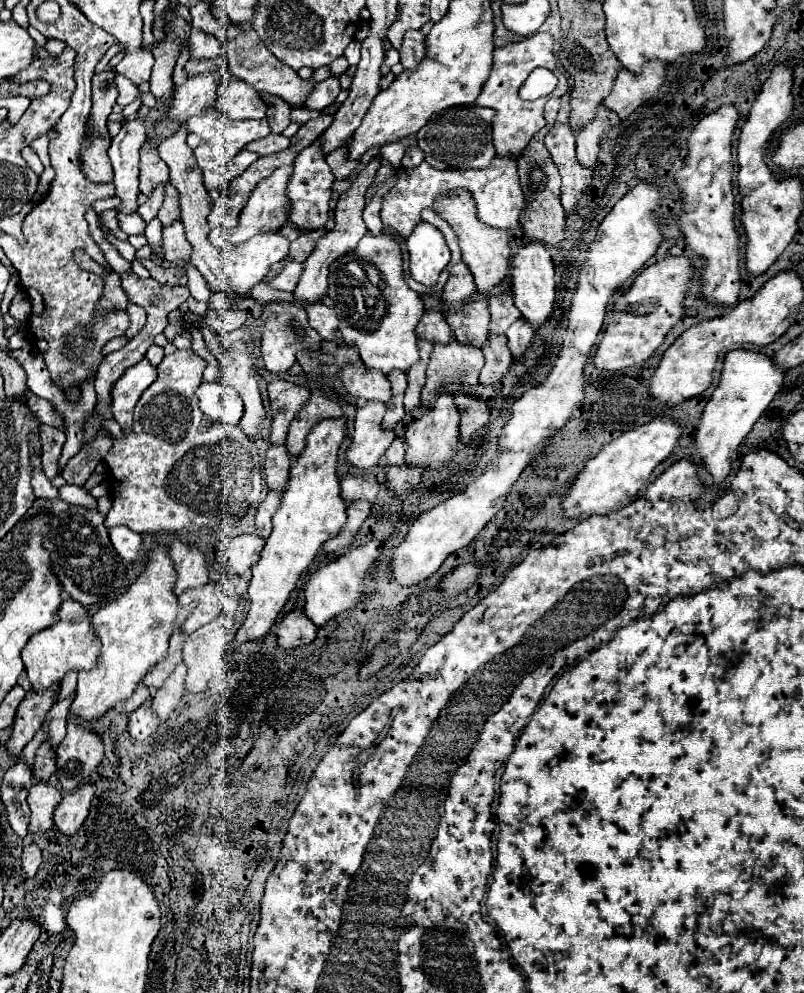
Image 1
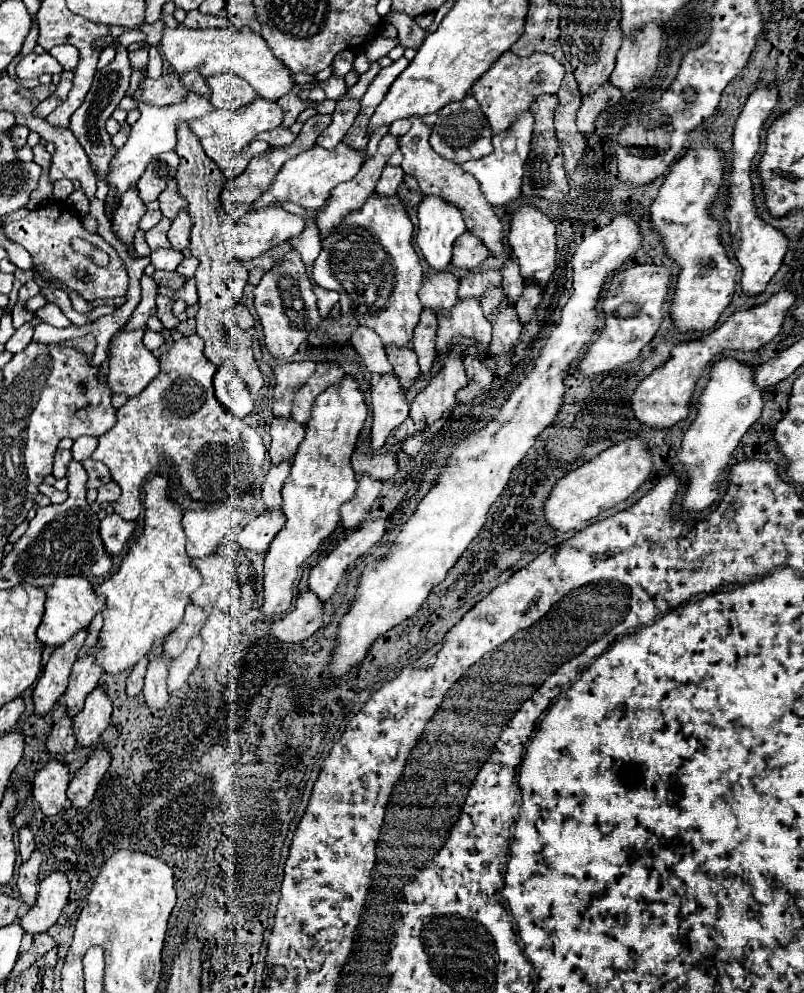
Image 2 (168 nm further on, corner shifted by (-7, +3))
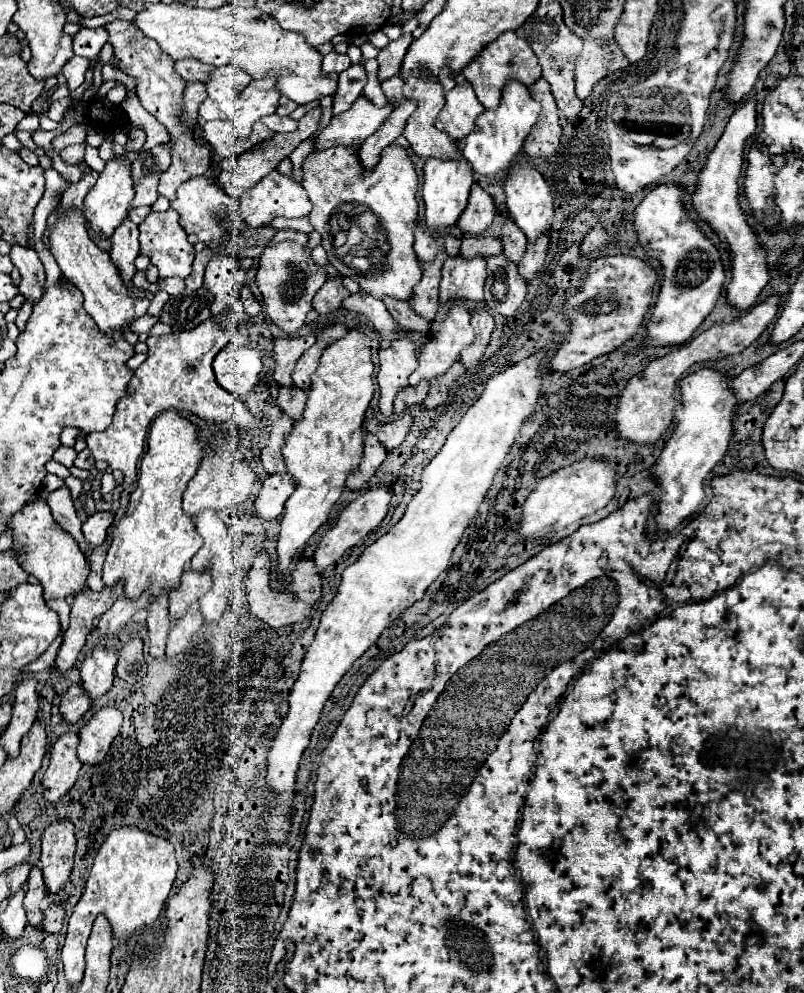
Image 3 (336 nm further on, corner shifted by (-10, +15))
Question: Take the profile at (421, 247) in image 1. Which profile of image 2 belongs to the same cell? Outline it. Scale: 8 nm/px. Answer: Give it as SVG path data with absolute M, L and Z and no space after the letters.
M423 196L419 204L417 246L433 270L443 270L451 264L451 250L457 236L465 232L463 216L457 204L441 196Z

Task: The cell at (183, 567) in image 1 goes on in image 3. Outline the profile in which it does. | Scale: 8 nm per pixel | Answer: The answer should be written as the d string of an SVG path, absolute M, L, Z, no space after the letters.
M218 440L216 448L218 450L214 450L214 454L202 460L196 476L184 492L182 508L192 520L196 520L202 510L228 510L232 506L240 506L250 496L250 480L254 472L242 464L242 454L236 450L236 444L232 440Z

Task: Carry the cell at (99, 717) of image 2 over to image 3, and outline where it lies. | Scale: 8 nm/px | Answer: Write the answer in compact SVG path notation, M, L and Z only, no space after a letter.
M96 646L82 662L82 686L86 694L90 694L92 702L102 698L114 684L114 668L116 668L116 652L104 646Z

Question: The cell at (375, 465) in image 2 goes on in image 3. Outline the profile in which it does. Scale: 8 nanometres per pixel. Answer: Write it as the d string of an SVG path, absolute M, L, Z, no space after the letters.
M408 414L402 416L402 418L390 420L390 422L378 422L376 418L366 418L364 424L362 424L364 432L378 436L378 440L384 444L384 448L388 452L404 442L410 426L412 426L412 418Z

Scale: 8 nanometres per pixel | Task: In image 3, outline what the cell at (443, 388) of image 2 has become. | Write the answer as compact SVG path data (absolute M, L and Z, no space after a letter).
M456 302L448 310L448 316L446 316L444 324L440 326L440 330L430 338L428 344L422 344L420 356L418 356L418 368L410 376L410 384L416 388L420 382L430 382L436 376L444 376L448 372L448 368L458 360L460 352L464 348L468 348L472 342L474 342L474 330L470 326L470 312L464 308L462 302Z

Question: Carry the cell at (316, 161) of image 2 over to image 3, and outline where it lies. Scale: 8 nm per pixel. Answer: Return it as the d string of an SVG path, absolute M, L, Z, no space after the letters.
M360 96L350 110L346 110L340 116L334 116L330 124L314 138L314 150L326 150L336 146L358 146L378 132L378 128L384 124L384 120L390 116L394 106L378 108L364 96Z

